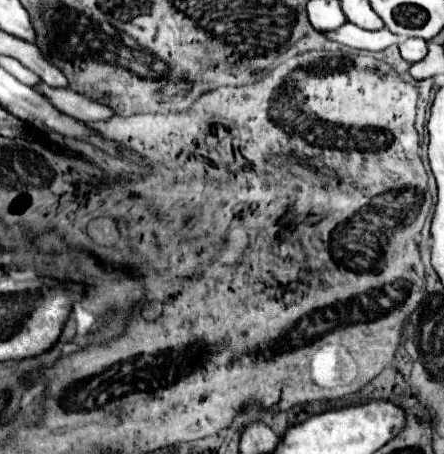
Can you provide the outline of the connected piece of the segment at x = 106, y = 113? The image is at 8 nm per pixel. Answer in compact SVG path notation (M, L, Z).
M40 83L36 89L44 93L54 103L54 107L66 115L72 115L74 119L84 119L88 123L96 119L110 119L114 115L112 109L94 99L80 97L80 93L68 93L68 89L50 89L46 83Z

